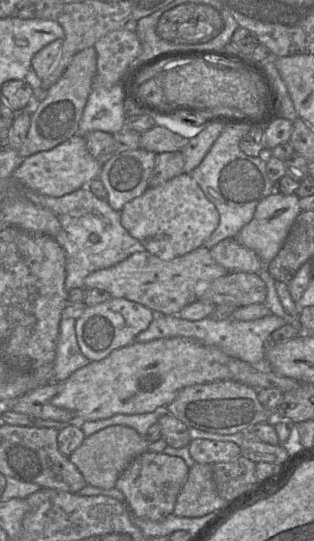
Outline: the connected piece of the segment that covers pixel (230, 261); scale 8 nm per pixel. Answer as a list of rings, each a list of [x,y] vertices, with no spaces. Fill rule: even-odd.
[[[227,238],[210,249],[216,263],[228,272],[259,273],[266,264],[251,249],[242,246],[236,238]]]

